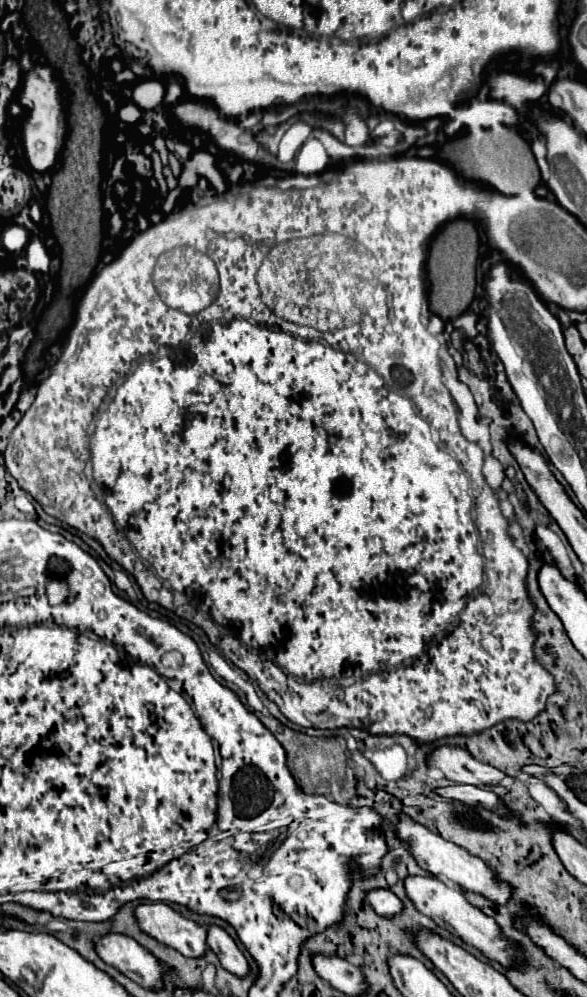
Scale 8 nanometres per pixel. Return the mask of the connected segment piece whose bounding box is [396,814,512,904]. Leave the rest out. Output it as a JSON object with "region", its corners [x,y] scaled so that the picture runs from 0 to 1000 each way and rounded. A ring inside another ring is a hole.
{"region":[[[681,816],[681,824],[675,826],[675,835],[678,841],[698,847],[698,855],[709,861],[709,865],[729,873],[736,879],[753,879],[763,885],[773,885],[780,889],[787,889],[797,895],[811,895],[821,897],[825,901],[831,901],[842,907],[862,907],[872,901],[872,889],[859,883],[848,881],[848,877],[814,859],[797,857],[790,851],[750,841],[746,837],[733,835],[726,828],[709,826],[705,822],[698,822],[692,816]]]}

